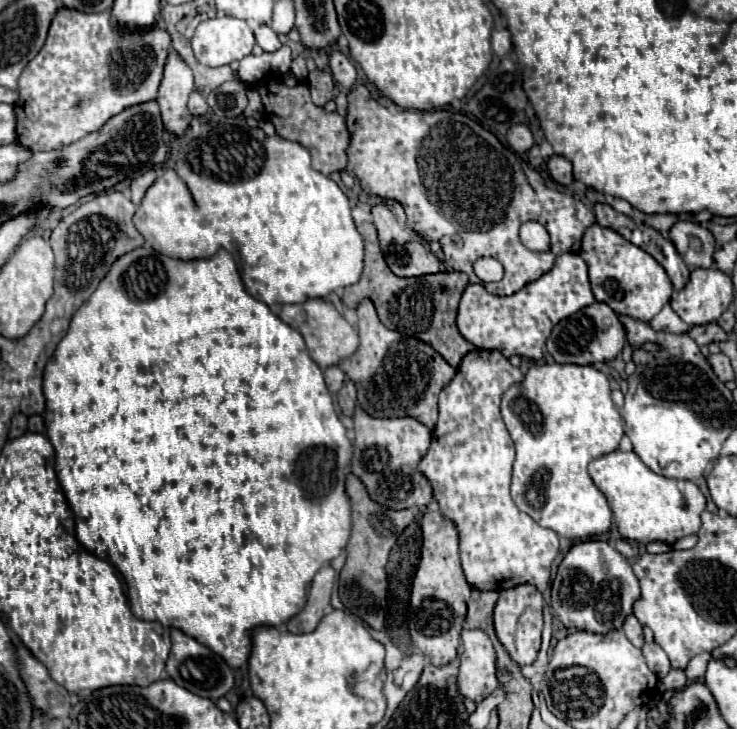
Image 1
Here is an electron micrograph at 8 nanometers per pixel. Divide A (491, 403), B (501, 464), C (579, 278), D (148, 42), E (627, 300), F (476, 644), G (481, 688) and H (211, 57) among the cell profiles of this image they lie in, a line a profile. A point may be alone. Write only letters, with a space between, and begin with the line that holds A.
A B
C
D
E
F G
H

